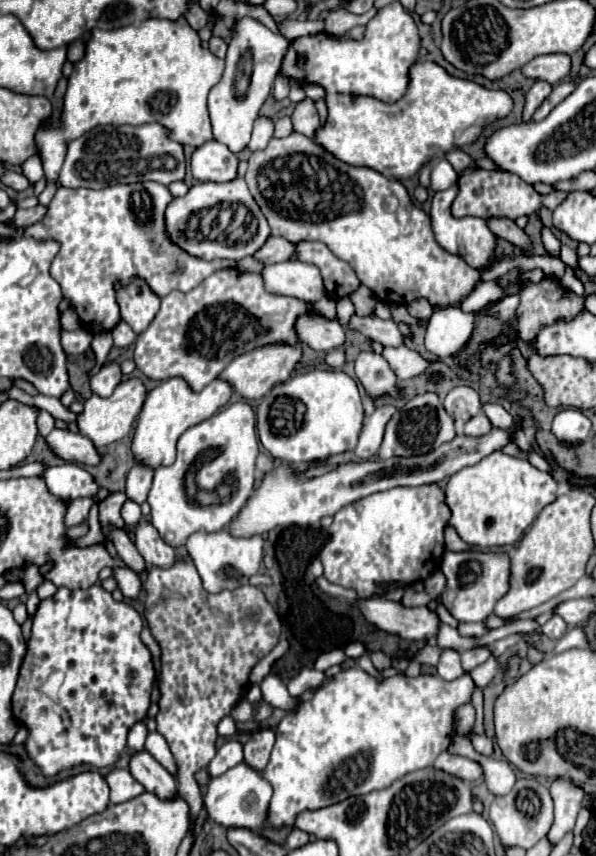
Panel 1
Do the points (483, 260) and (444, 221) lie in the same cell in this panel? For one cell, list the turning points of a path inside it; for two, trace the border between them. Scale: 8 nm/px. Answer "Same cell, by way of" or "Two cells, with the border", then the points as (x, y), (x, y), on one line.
Same cell, by way of (466, 238)

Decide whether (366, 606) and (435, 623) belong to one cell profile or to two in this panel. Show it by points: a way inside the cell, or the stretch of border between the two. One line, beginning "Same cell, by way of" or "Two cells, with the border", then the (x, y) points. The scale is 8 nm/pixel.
Same cell, by way of (401, 621)

